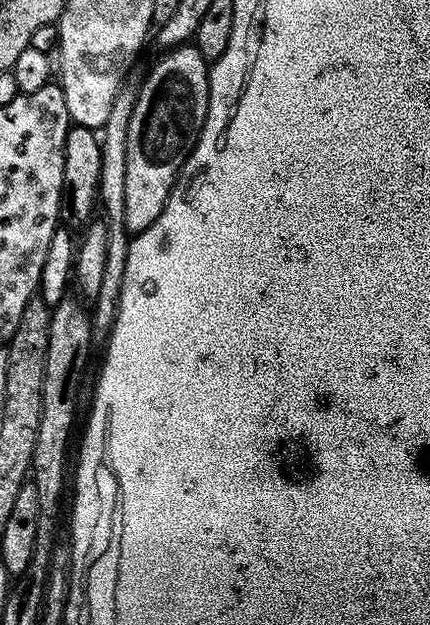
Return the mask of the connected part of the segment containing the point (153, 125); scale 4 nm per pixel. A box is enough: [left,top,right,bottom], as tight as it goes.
[123,45,209,232]

